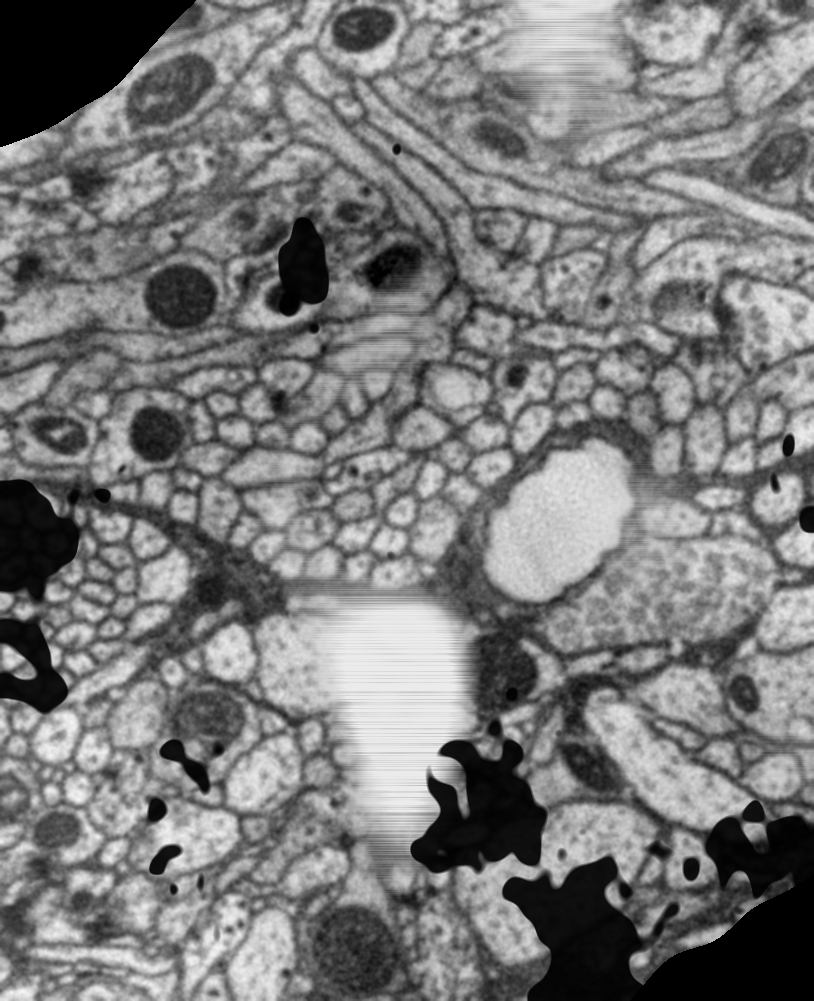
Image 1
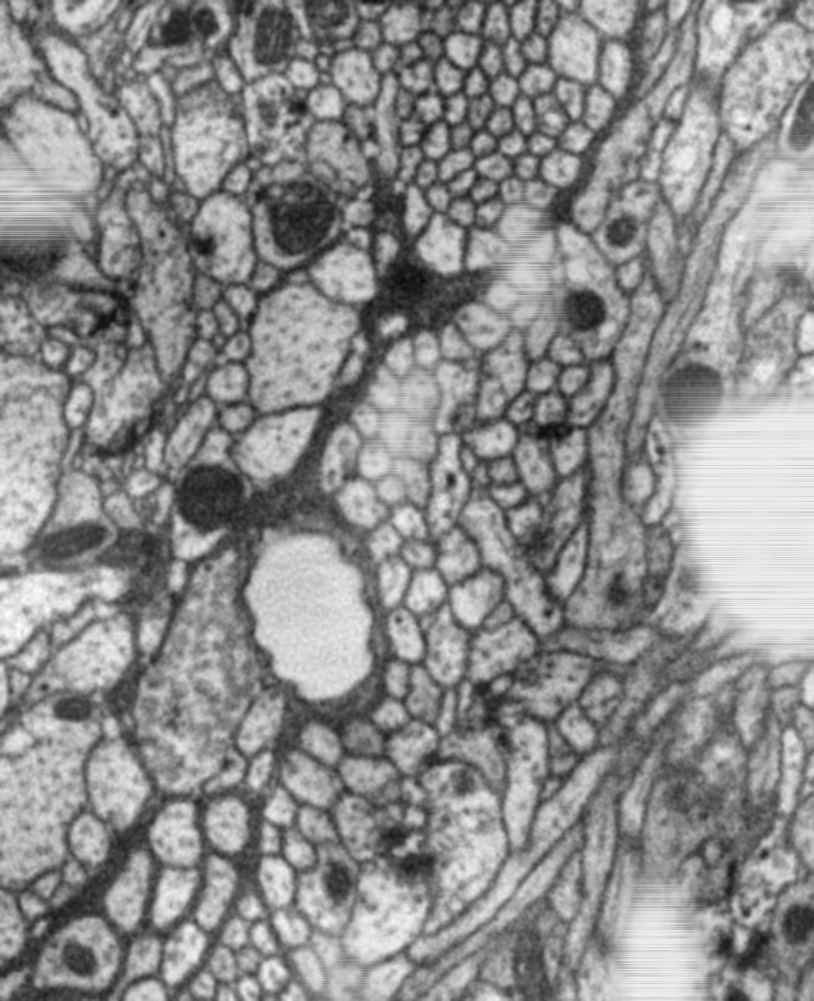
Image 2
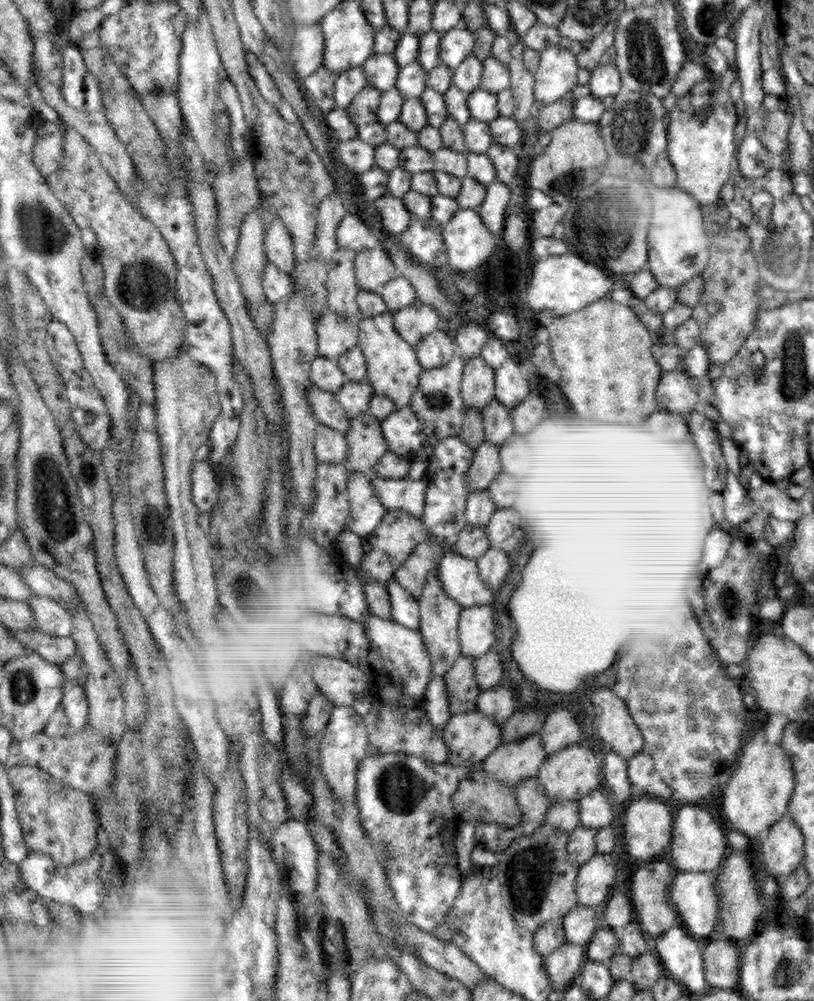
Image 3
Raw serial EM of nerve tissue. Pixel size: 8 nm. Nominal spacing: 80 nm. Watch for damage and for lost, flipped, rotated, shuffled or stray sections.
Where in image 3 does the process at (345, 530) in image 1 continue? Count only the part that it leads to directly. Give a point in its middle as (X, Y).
(496, 419)

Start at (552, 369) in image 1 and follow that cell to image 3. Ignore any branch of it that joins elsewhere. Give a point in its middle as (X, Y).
(438, 618)

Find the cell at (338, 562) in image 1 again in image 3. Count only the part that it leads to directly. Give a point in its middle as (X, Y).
(510, 388)

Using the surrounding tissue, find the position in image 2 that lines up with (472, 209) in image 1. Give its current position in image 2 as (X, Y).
(634, 694)

